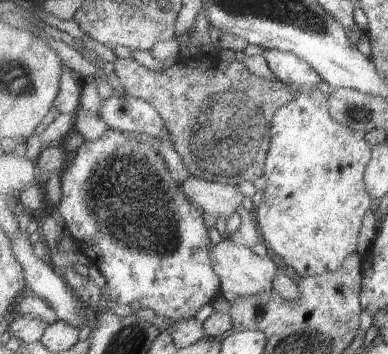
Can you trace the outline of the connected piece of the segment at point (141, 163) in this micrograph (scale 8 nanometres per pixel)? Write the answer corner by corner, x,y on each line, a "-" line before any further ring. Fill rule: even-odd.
113,130
104,138
97,141
86,141
71,157
68,168
59,173
62,182
62,199
59,204
61,217
65,220
65,228
78,244
80,253
85,261
95,265
97,270
105,277
109,287
110,299
119,305
125,305
136,311
140,308
154,311
158,317
165,320
179,321
195,317
201,308
213,303
223,292
222,280
215,273
213,261
210,258
210,251
214,247
203,220
203,210
190,200
185,193
179,189
179,182
171,178
171,172
165,166
163,158
159,156
158,143
155,137
129,131

